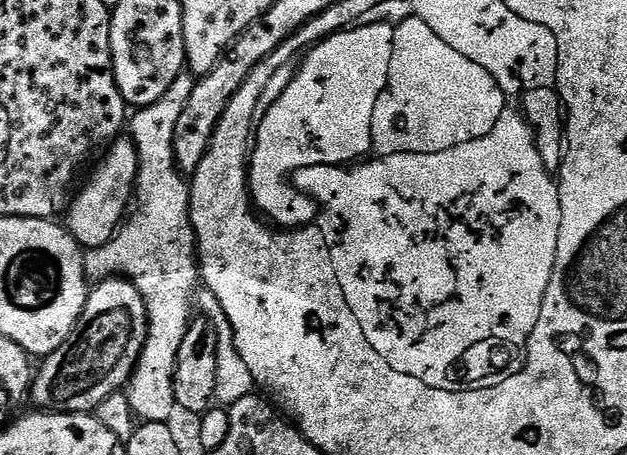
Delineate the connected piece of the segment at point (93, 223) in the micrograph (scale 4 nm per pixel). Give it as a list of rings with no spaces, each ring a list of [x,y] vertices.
[[[117,137],[103,152],[100,168],[88,179],[88,184],[75,192],[66,208],[68,232],[76,238],[81,248],[91,249],[106,245],[116,234],[126,218],[126,212],[134,199],[136,174],[138,173],[138,149],[130,137]]]

